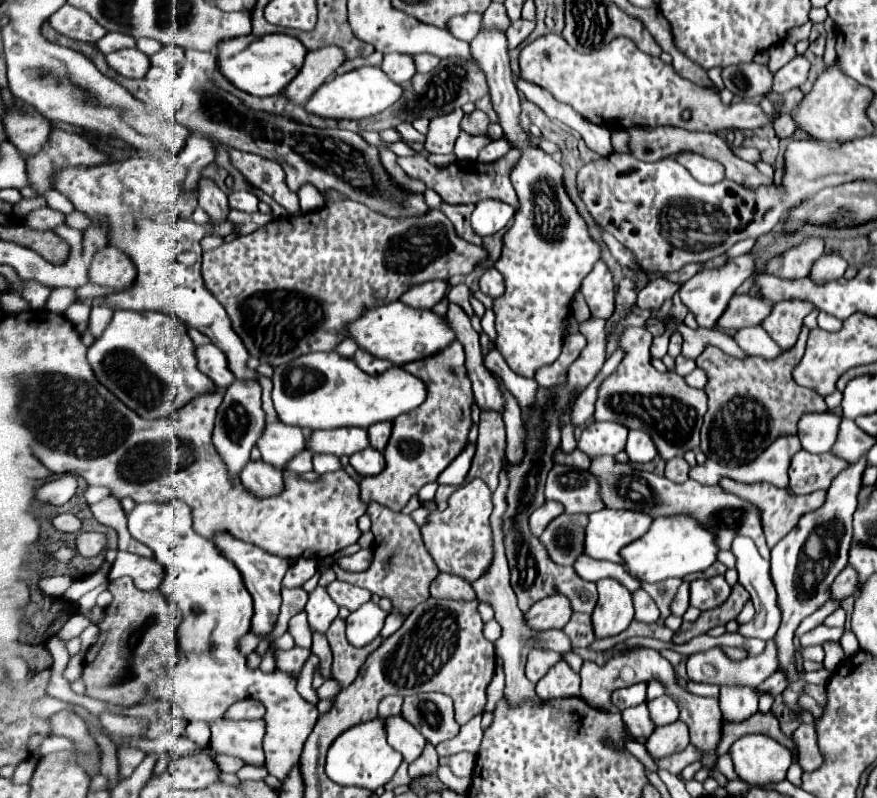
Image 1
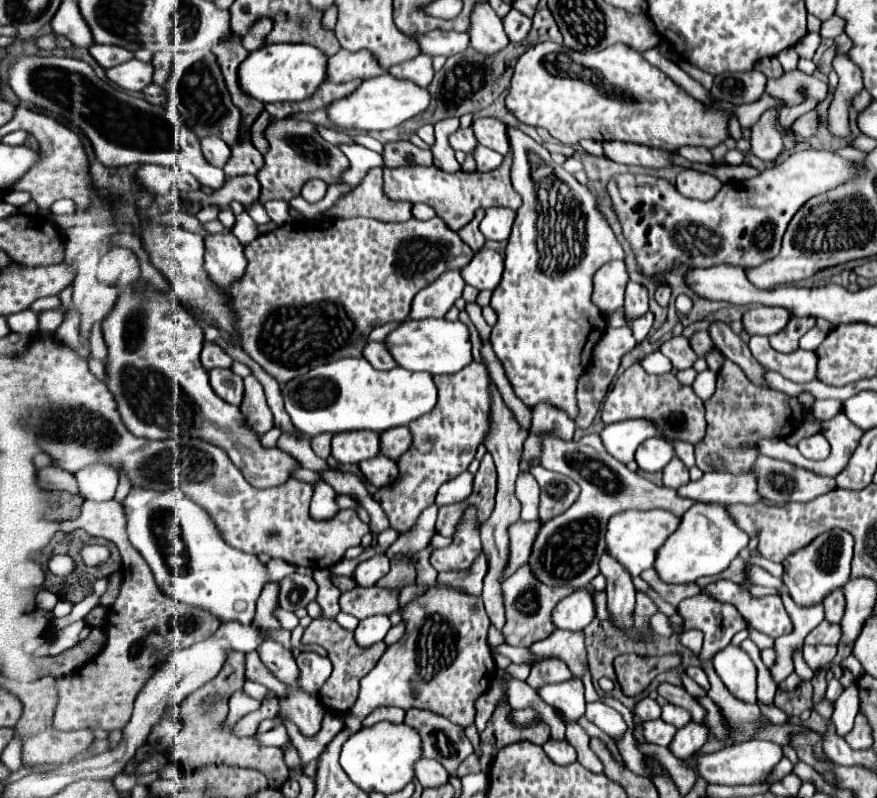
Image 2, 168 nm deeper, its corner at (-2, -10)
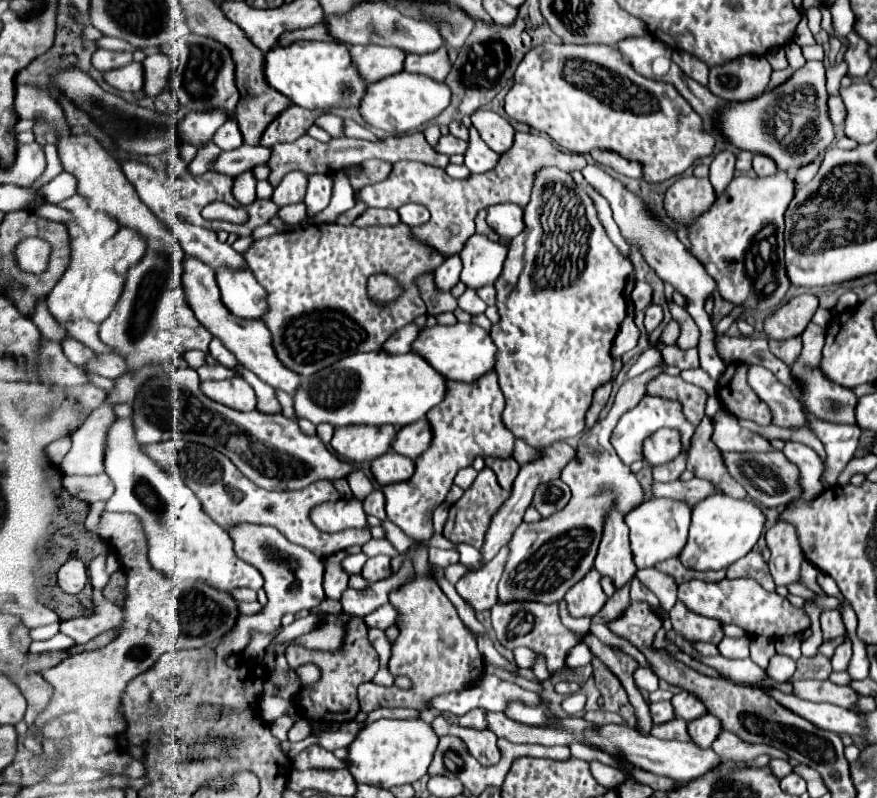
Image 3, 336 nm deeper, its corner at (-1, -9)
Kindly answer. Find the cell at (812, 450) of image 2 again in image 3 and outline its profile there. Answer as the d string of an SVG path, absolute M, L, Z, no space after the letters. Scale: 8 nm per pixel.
M786 442L782 452L790 462L794 462L800 468L800 478L802 478L802 486L804 486L802 498L804 500L816 498L820 494L820 490L824 490L824 486L820 484L820 474L824 470L824 462L822 462L820 454L800 442Z

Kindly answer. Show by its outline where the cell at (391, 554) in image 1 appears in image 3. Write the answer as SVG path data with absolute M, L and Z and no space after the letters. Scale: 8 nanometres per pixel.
M376 486L366 498L364 498L364 512L372 514L380 520L386 520L386 510L384 510L384 494L382 490Z

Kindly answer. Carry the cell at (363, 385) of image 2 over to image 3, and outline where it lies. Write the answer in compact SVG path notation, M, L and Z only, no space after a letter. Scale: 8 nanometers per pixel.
M378 350L352 354L308 378L302 378L294 394L294 410L298 418L306 418L316 426L328 422L334 428L350 424L392 424L402 428L424 418L430 408L442 402L444 392L446 378L418 354L408 352L402 356L390 356Z

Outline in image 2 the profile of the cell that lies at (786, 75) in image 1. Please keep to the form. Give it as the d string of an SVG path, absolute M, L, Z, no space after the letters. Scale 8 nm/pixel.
M767 111L751 127L751 153L765 163L775 163L783 153L783 139L777 131L777 111Z

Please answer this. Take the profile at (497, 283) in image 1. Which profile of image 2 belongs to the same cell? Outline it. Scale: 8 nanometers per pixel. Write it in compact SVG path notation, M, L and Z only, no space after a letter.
M479 249L473 253L473 259L461 269L465 283L475 289L495 289L503 275L503 257L493 249Z

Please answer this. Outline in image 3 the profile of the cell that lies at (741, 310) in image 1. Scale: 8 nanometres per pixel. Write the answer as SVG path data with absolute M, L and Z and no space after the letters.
M814 294L796 296L788 304L776 308L764 320L764 334L774 340L794 338L804 332L816 308L818 308L818 298Z

